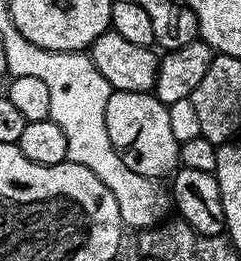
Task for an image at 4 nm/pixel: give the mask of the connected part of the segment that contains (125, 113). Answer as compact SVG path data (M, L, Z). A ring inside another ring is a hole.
M110 91L105 107L105 121L107 122L107 138L111 138L111 146L119 158L135 174L143 174L147 178L156 180L165 178L178 167L177 149L179 135L173 129L173 120L169 117L170 109L153 92L114 92Z

